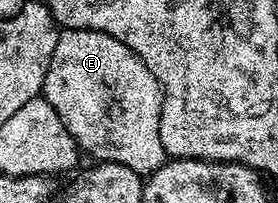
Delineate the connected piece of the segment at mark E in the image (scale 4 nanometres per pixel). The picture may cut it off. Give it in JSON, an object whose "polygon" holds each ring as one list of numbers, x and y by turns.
{"polygon":[[63,29,59,33,56,40,56,52,52,52,52,64,48,64,48,72,44,76,44,84,42,85,42,94,48,100,48,104,52,104,52,108,56,108,56,112,60,116,60,120,64,120,64,124,68,128,68,132,75,140,78,141,79,151,91,154,91,159,98,162,115,162,116,164,124,164,128,168,132,168,137,174,149,176,163,166,168,160,168,155,164,144,160,144,160,116,162,115,162,85,156,80,156,76,152,76,150,69,143,64,142,59,135,56,126,45,120,40,116,40,112,36,108,36,99,30,67,30]]}

